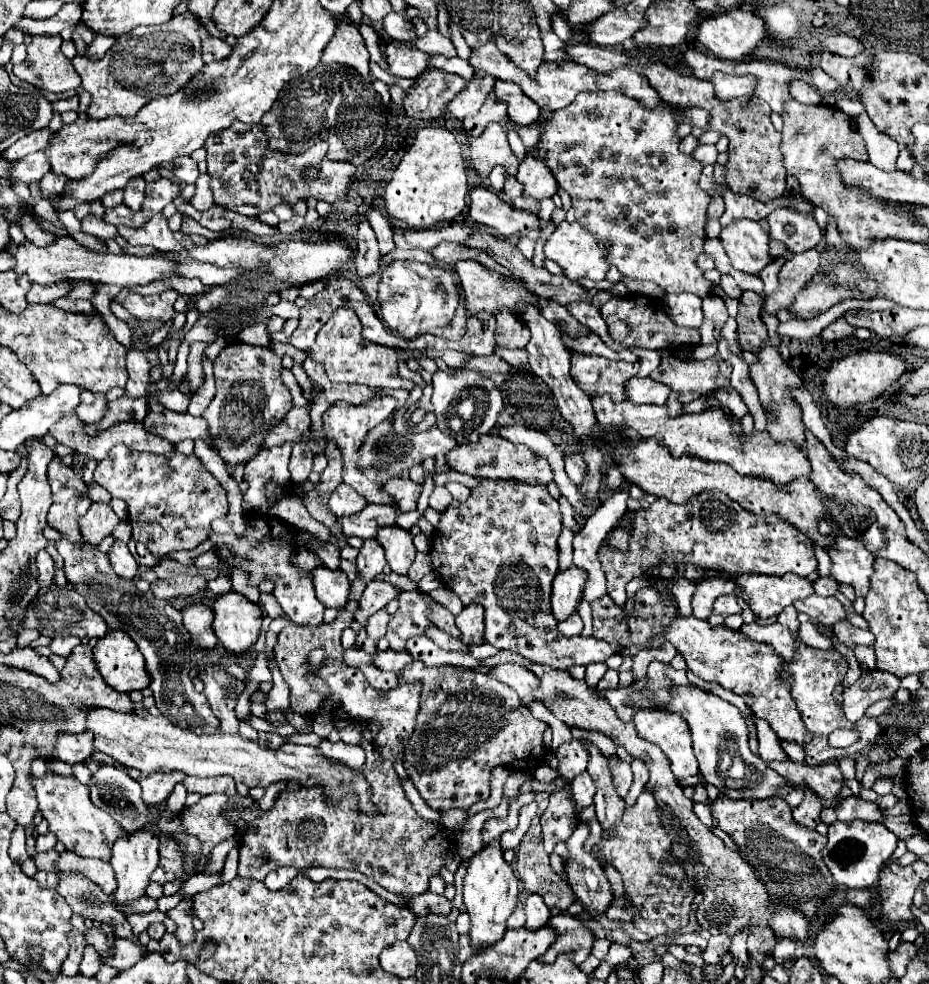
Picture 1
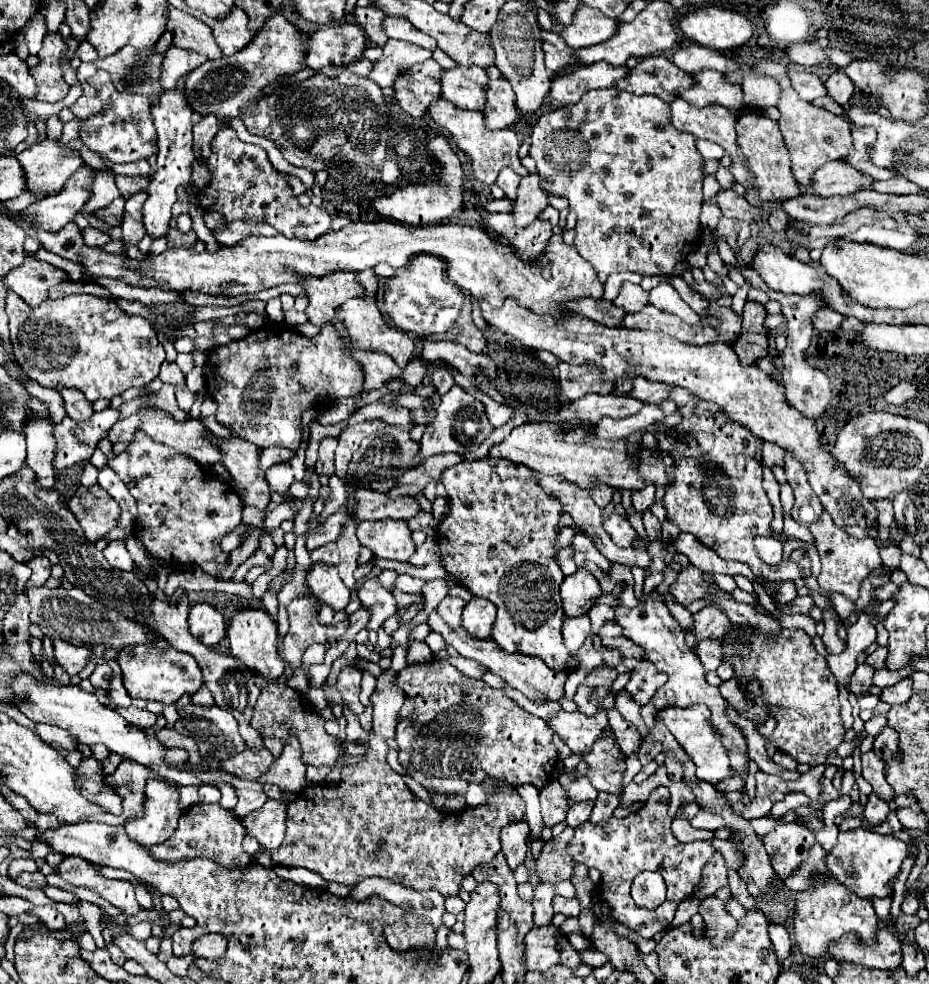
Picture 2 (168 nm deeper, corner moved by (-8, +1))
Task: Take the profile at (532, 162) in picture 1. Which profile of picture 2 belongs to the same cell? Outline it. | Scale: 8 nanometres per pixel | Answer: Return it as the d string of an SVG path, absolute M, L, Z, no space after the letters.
M528 173L526 177L522 177L516 207L512 211L518 227L530 225L538 217L538 213L548 205L550 193L542 189L542 181L544 179L540 177L540 173Z

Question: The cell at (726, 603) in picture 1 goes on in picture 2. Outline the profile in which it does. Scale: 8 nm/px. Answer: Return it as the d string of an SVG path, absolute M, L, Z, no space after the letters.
M710 605L710 607L704 607L700 613L694 615L694 633L700 639L704 637L724 637L728 631L732 629L732 623L730 619L726 617L724 609L716 607L716 605Z

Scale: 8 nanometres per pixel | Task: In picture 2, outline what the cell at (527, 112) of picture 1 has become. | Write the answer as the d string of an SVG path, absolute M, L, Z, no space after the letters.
M500 77L498 81L488 81L488 85L490 93L484 109L486 125L490 125L490 129L512 127L522 117L522 113L516 107L516 95L514 89L510 87L510 81Z

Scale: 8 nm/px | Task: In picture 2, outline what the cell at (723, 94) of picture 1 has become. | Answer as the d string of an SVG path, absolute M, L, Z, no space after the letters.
M710 69L710 71L694 73L694 79L698 81L698 85L694 85L694 89L686 89L686 93L682 93L682 99L698 107L716 103L726 107L732 113L740 109L740 101L744 99L742 85L728 83L724 73Z

